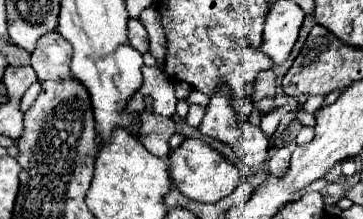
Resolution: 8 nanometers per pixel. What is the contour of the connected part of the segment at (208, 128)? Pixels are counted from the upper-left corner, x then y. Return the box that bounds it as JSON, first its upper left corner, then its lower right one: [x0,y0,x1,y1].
[200,91,240,147]

